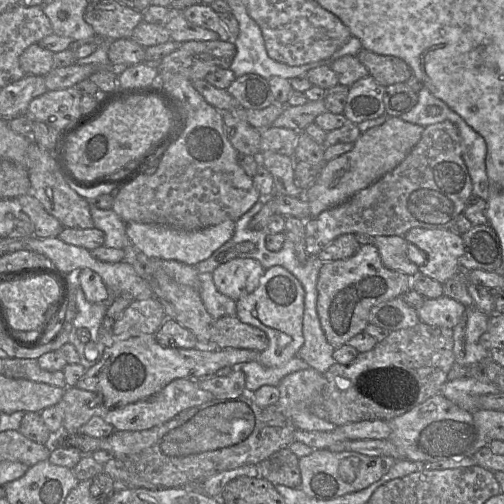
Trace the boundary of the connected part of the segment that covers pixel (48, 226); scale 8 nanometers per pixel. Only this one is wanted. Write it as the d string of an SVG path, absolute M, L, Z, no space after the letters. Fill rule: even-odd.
M27 193L16 199L20 203L22 211L31 219L35 237L58 237L63 229L61 223L50 215L35 197Z

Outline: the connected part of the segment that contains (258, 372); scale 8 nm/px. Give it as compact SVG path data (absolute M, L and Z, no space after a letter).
M294 357L280 367L265 367L258 360L239 365L246 378L246 392L253 393L264 385L278 386L287 375L310 368L308 364L299 357Z

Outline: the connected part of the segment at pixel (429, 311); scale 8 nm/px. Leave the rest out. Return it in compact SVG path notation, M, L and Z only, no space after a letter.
M442 295L439 298L425 299L416 312L419 320L423 323L453 328L463 317L466 308L459 301Z

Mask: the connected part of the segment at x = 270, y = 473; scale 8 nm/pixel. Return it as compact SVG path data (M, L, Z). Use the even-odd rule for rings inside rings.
M283 448L258 464L259 476L274 485L300 488L299 457L289 448Z

